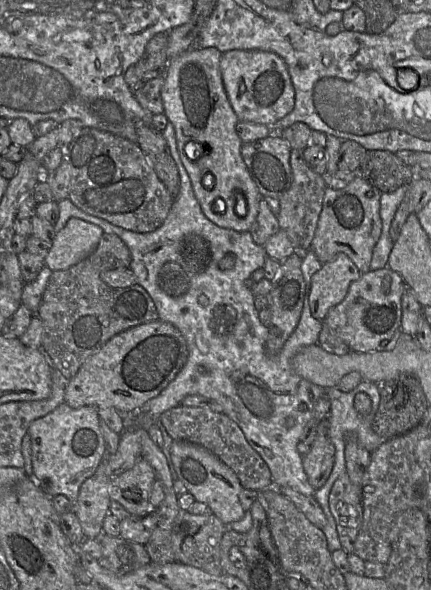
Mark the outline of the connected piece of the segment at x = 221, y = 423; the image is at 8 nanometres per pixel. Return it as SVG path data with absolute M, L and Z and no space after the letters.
M179 405L164 412L159 420L174 440L201 445L231 467L244 489L258 492L273 487L270 469L260 454L248 443L239 425L225 413L208 408Z

